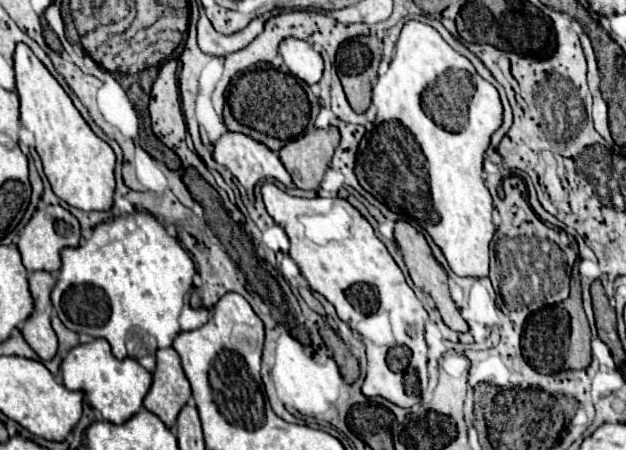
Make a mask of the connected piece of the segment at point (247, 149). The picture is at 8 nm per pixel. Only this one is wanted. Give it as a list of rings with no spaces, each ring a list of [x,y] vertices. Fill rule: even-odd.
[[[224,133],[216,143],[214,143],[214,151],[212,151],[214,159],[224,165],[228,171],[232,171],[232,175],[240,181],[240,185],[246,189],[248,198],[251,201],[255,200],[254,187],[258,181],[262,179],[276,179],[280,181],[284,187],[292,187],[292,179],[288,175],[288,171],[284,169],[284,165],[280,163],[280,159],[270,151],[266,149],[266,145],[254,141],[252,137],[246,137],[242,133]]]

